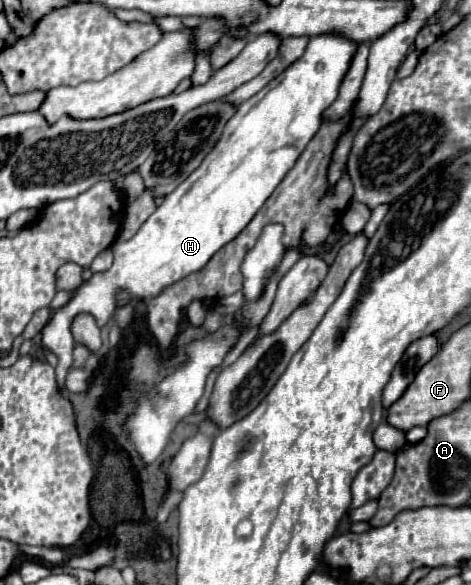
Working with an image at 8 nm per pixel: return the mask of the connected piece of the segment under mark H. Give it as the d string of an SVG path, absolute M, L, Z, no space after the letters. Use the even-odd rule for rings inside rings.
M337 32L311 36L299 60L235 108L221 138L203 158L201 166L165 196L163 204L157 206L139 232L131 240L117 240L111 246L115 250L113 266L83 282L69 304L59 308L53 320L41 330L41 346L57 354L56 379L60 387L64 386L67 368L73 364L75 340L69 334L73 316L87 312L103 326L125 298L149 300L165 286L201 270L221 246L231 242L251 222L253 214L257 214L269 194L295 166L309 138L317 134L323 112L335 102L355 54L357 42Z

